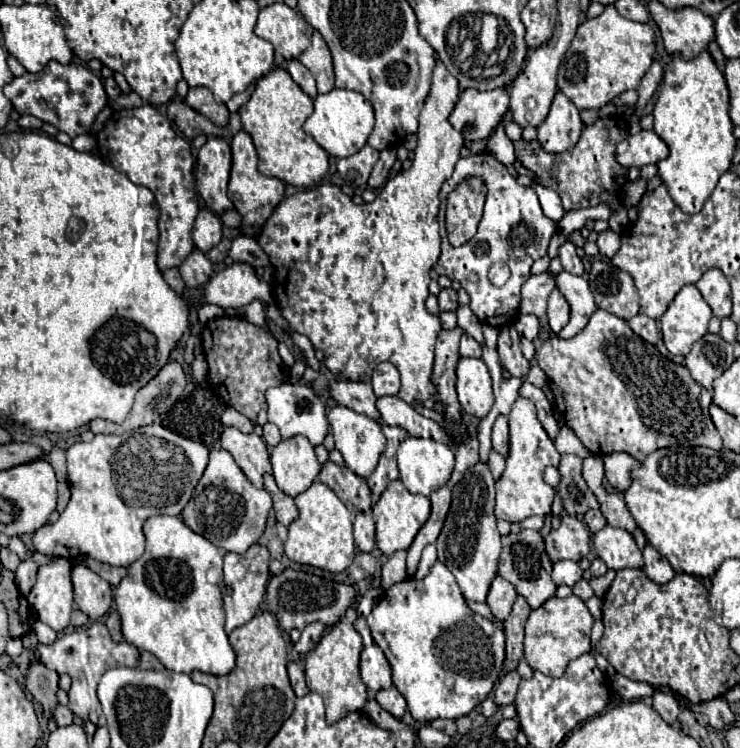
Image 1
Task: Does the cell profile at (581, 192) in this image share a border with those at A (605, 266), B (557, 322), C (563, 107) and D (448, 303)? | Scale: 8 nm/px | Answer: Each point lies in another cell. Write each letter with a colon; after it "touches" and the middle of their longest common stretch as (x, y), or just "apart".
A: apart
B: apart
C: touches (559, 152)
D: apart

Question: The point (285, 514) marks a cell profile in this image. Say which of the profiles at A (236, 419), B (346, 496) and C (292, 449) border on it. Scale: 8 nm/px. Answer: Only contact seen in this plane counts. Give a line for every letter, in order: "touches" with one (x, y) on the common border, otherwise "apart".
A: apart
B: apart
C: touches (280, 488)

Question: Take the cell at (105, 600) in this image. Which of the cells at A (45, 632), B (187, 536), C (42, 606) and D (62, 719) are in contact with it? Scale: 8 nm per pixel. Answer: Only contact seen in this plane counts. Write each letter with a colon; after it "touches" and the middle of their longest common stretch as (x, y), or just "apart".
A: apart
B: touches (113, 595)
C: touches (72, 585)
D: apart

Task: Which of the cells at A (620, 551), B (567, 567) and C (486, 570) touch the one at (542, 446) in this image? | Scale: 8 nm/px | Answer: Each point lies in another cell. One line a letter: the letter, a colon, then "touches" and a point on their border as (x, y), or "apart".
A: apart
B: apart
C: touches (494, 500)

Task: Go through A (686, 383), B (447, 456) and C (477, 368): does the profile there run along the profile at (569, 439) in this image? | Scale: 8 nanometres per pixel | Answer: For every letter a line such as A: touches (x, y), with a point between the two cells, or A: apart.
A: touches (577, 436)
B: apart
C: apart

